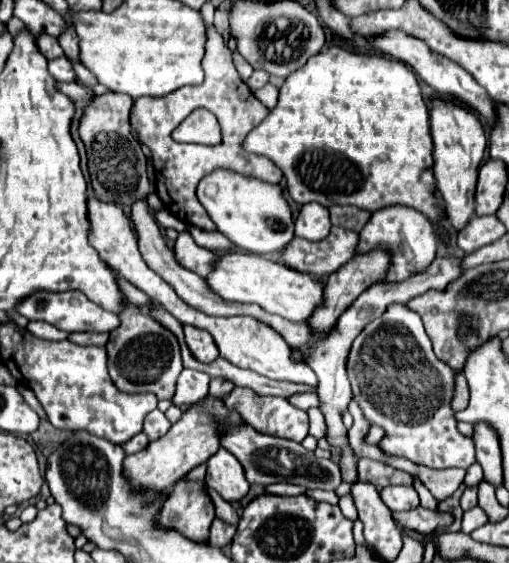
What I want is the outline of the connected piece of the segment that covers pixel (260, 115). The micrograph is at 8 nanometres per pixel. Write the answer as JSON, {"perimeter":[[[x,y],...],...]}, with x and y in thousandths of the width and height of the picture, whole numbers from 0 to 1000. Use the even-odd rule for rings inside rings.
{"perimeter":[[[411,50],[407,64],[407,92],[403,92],[403,146],[395,153],[360,153],[328,171],[289,171],[269,174],[261,199],[257,199],[257,220],[273,234],[277,252],[297,266],[301,291],[308,306],[308,345],[320,359],[320,369],[344,380],[363,398],[387,401],[395,409],[426,409],[426,401],[415,394],[407,373],[399,373],[391,352],[387,352],[387,327],[415,309],[418,302],[454,302],[466,309],[477,309],[485,316],[505,316],[528,327],[548,327],[556,320],[556,306],[521,277],[501,277],[477,266],[481,242],[509,224],[528,206],[528,195],[497,171],[489,153],[470,139],[454,89],[446,85],[434,60],[422,57],[422,50]],[[383,192],[407,192],[415,195],[434,224],[434,256],[403,259],[403,256],[352,256],[336,245],[340,227],[360,217],[371,199]]]}

